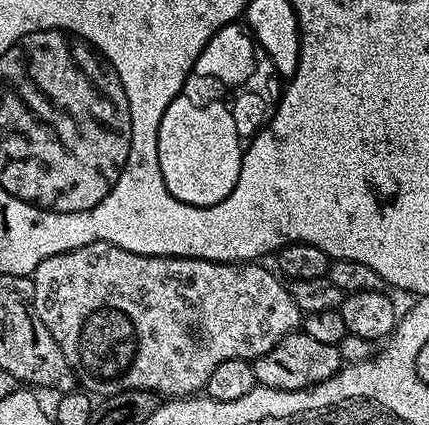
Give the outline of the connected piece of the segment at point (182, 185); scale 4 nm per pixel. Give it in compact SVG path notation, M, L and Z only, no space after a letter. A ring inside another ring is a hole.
M176 93L174 98L164 109L164 117L158 122L158 160L160 161L160 173L164 177L164 185L168 185L168 193L185 203L214 203L214 199L222 199L222 195L228 197L226 191L230 191L230 183L236 185L240 177L240 165L238 163L238 149L236 143L214 143L208 139L208 129L202 123L202 117L198 115L198 107L190 101L188 109L188 121L180 119L180 101L184 93Z

